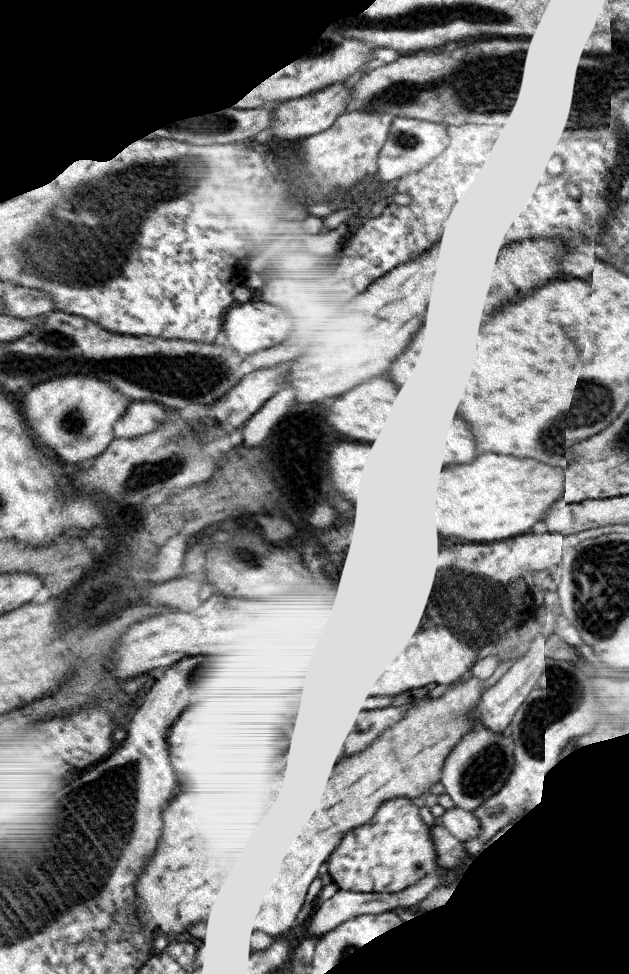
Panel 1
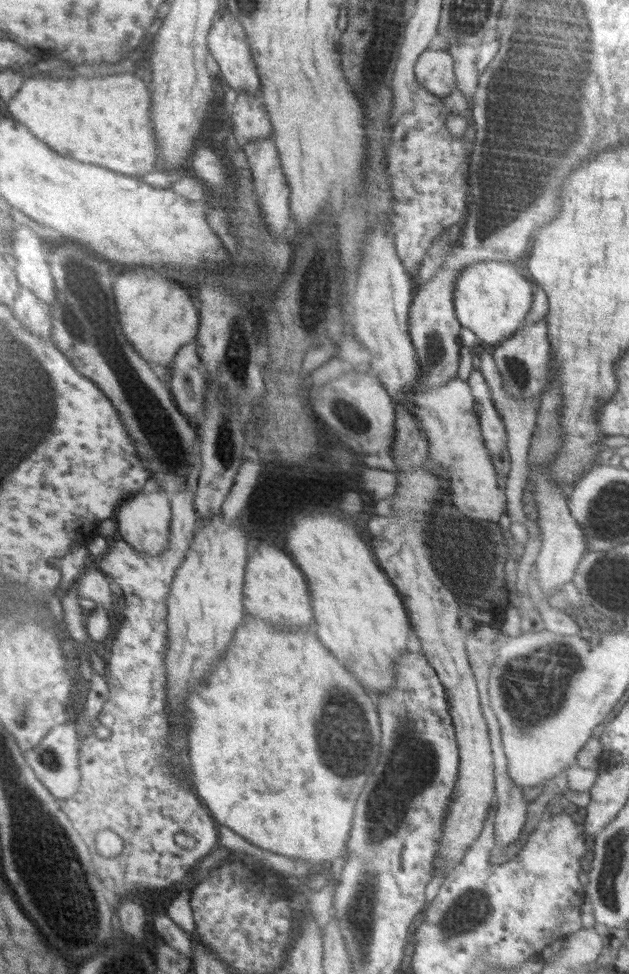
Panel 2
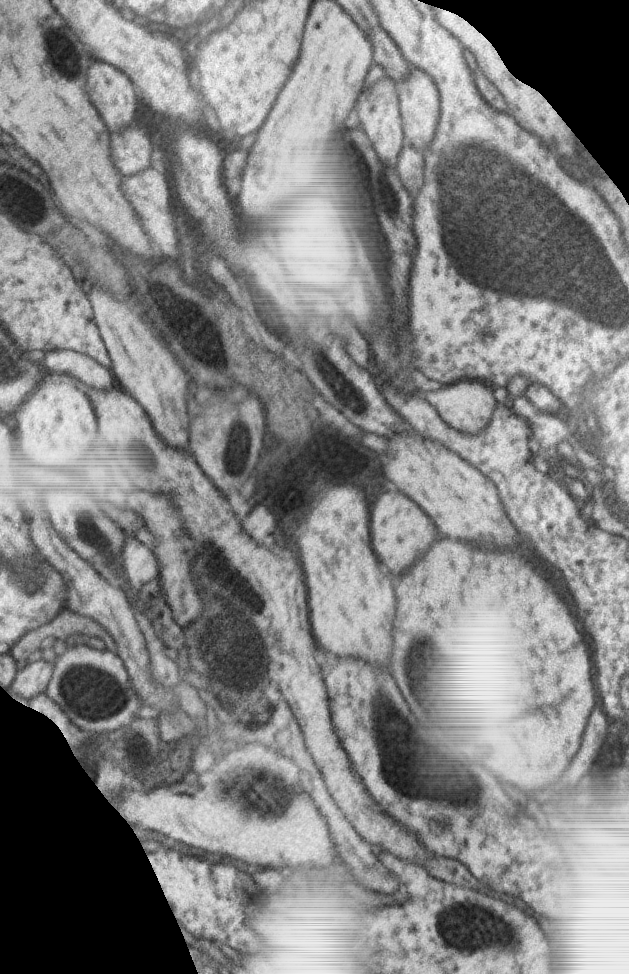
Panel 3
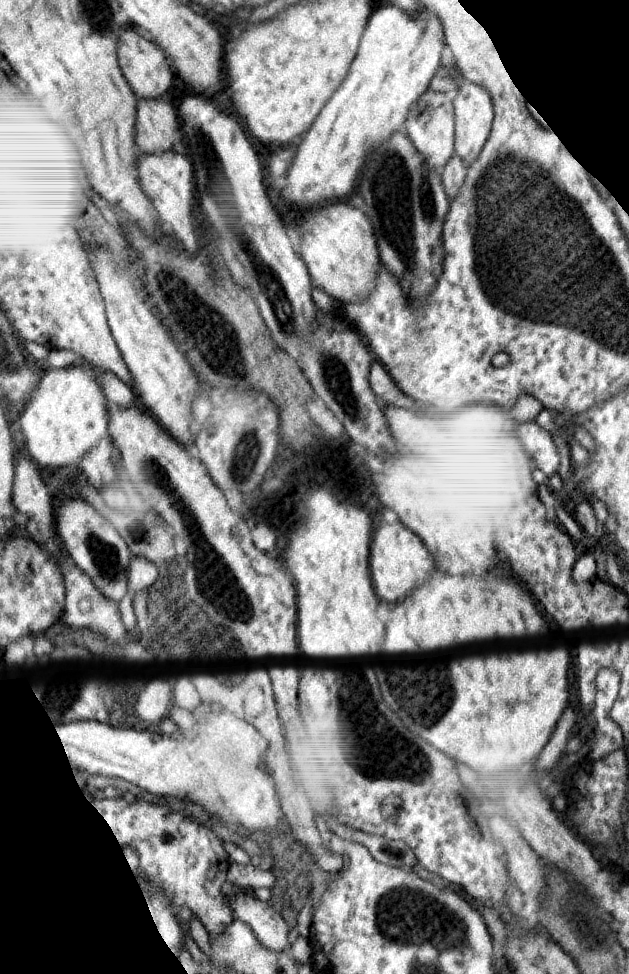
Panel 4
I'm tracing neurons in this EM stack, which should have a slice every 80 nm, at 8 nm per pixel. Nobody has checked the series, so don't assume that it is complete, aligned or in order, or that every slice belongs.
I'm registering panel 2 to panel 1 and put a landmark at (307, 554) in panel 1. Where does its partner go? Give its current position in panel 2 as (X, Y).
(375, 475)

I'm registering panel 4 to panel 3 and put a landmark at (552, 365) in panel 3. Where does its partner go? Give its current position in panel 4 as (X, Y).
(562, 393)

